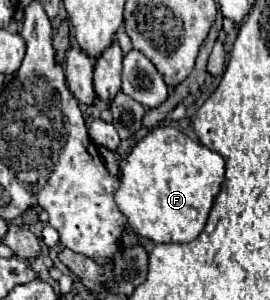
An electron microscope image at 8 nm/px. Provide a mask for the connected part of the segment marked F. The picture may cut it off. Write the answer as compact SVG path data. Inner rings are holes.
M155 127L125 159L115 203L141 237L153 243L189 243L203 231L223 179L225 161L219 153L175 127Z

